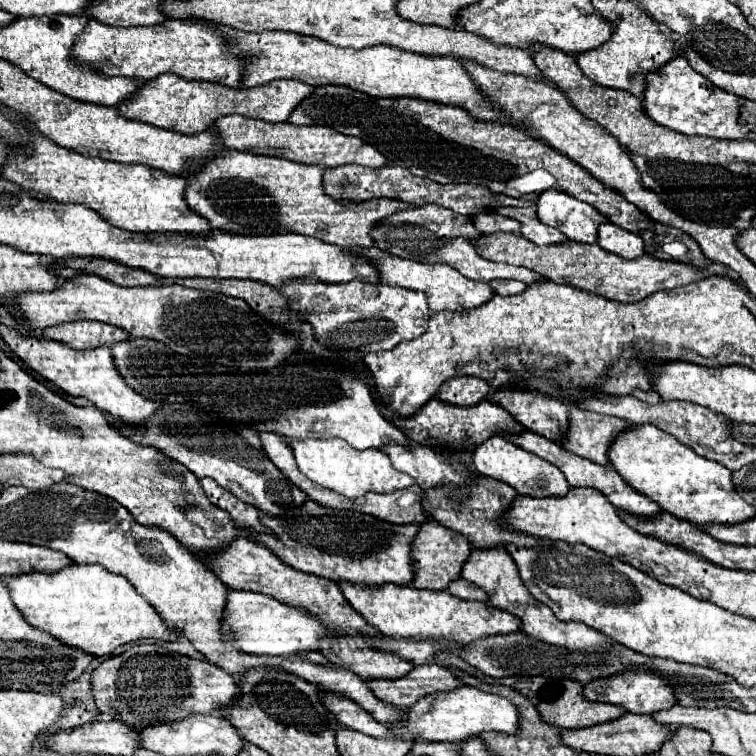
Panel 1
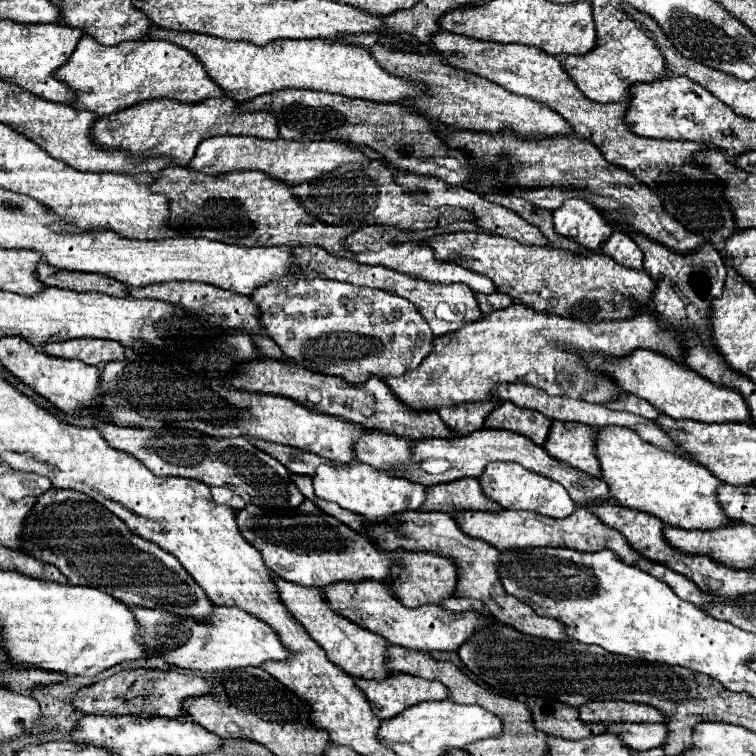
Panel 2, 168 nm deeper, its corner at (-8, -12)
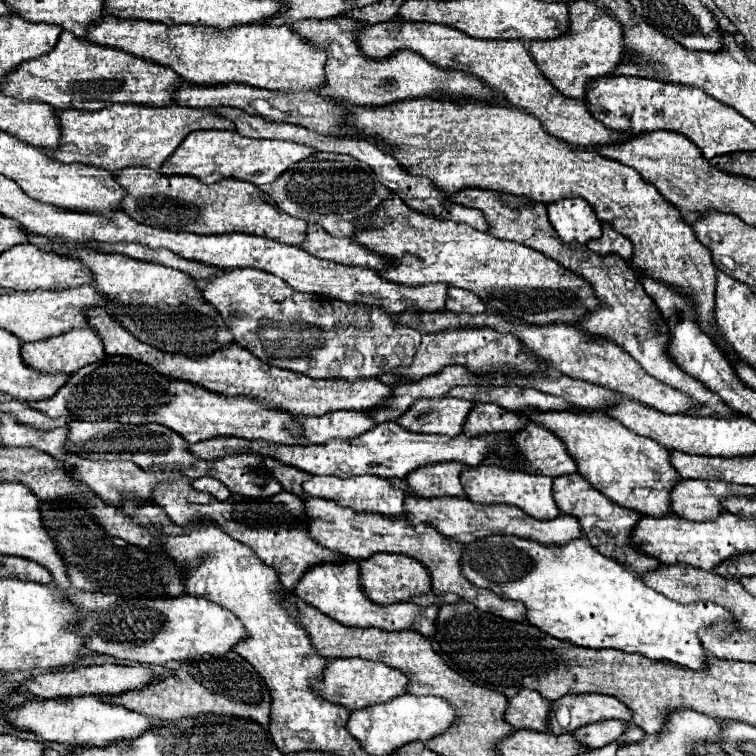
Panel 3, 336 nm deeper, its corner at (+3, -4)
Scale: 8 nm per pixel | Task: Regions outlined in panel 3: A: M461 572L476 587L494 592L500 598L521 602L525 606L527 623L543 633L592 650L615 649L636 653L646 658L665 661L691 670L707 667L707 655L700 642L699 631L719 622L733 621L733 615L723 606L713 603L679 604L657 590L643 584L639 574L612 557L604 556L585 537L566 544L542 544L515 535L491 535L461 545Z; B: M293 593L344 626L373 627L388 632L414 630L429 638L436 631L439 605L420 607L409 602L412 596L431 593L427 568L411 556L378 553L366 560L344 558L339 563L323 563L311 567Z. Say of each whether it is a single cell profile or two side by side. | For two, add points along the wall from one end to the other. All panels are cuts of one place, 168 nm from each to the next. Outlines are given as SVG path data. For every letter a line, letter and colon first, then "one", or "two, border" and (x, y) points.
A: one
B: two, border (358, 561), (361, 589), (370, 600), (380, 604), (408, 601)

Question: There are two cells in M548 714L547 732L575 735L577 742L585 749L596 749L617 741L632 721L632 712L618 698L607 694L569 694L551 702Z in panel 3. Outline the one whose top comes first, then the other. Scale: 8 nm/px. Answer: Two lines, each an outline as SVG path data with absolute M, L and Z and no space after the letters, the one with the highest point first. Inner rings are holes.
M569 694L551 702L548 714L547 732L570 734L585 724L601 720L632 721L632 712L618 698L607 694Z
M601 720L601 722L585 724L584 727L575 730L573 735L580 746L585 749L596 749L617 741L620 735L624 733L627 725L621 720Z

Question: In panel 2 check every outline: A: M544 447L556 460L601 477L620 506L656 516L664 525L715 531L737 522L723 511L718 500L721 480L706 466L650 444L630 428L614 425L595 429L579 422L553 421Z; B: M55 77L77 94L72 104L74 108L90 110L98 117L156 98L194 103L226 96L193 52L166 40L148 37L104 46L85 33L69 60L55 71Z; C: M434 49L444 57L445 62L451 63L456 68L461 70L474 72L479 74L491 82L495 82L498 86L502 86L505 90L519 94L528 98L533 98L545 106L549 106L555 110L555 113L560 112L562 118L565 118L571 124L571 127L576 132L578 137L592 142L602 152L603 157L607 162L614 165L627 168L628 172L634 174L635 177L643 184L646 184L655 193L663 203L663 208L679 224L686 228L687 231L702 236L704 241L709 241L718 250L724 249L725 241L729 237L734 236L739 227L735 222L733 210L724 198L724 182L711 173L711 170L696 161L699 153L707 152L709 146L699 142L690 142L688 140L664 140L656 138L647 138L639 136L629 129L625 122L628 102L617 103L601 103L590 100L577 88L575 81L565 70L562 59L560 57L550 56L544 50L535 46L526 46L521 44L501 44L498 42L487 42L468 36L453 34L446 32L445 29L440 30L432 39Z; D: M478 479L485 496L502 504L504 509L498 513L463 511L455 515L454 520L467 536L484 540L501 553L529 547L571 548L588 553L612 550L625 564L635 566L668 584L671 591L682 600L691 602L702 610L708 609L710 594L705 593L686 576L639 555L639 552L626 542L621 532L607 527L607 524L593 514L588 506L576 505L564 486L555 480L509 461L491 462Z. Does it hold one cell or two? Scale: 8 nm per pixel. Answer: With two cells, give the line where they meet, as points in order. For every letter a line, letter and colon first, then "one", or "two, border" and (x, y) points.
A: two, border (598, 429), (595, 452), (600, 465), (601, 476)
B: one
C: one
D: two, border (578, 505), (569, 515), (559, 518), (526, 509), (504, 509)

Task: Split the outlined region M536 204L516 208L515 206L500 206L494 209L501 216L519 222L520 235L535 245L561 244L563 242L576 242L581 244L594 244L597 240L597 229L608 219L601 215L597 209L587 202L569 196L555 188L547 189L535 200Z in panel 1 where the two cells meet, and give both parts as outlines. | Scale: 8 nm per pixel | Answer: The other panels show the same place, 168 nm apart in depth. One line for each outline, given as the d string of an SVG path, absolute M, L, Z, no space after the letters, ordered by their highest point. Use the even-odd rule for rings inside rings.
M555 188L545 190L535 202L540 222L557 228L568 241L594 244L597 240L597 229L608 222L591 204Z
M536 205L523 206L516 208L515 206L500 206L494 209L501 216L513 219L519 222L520 235L525 237L527 241L531 241L535 245L561 244L568 242L568 239L557 228L552 228L540 222L536 214Z

